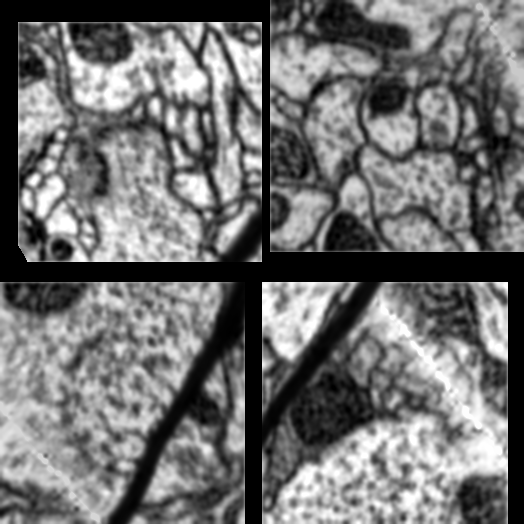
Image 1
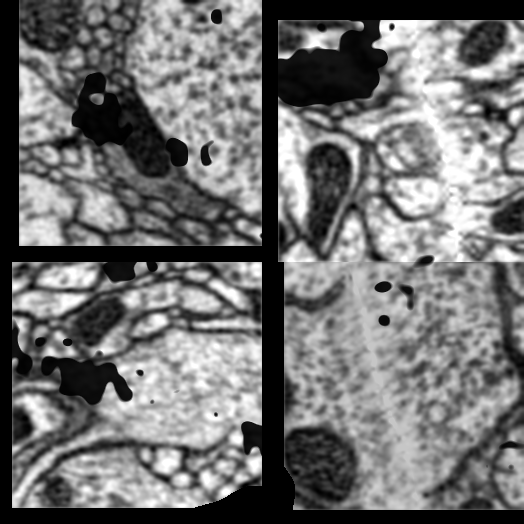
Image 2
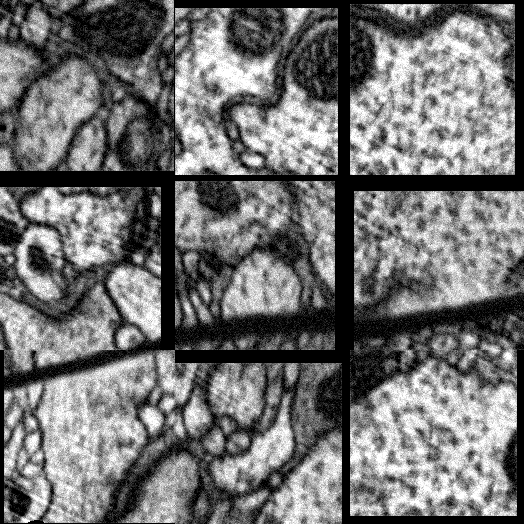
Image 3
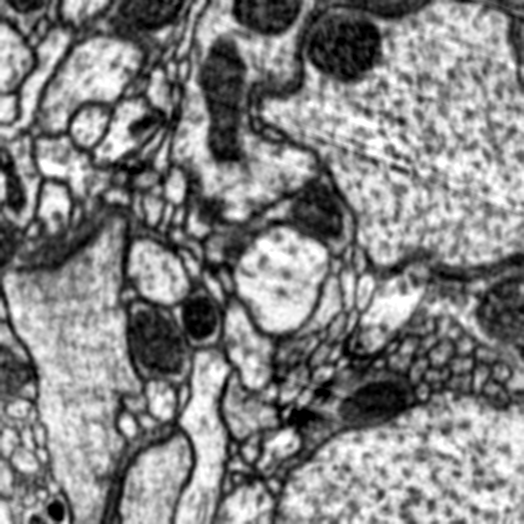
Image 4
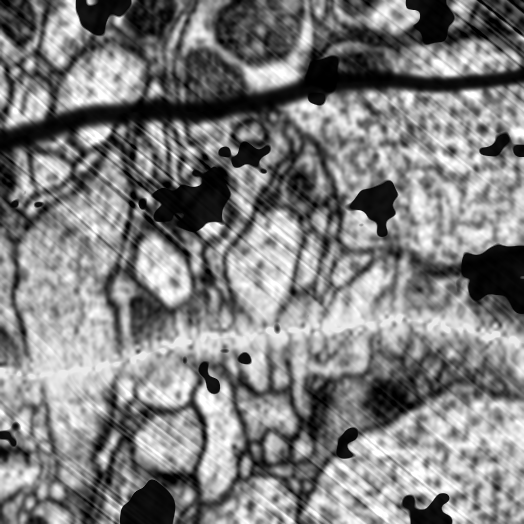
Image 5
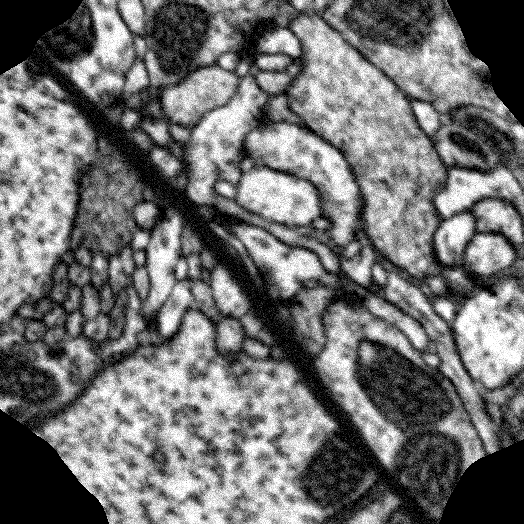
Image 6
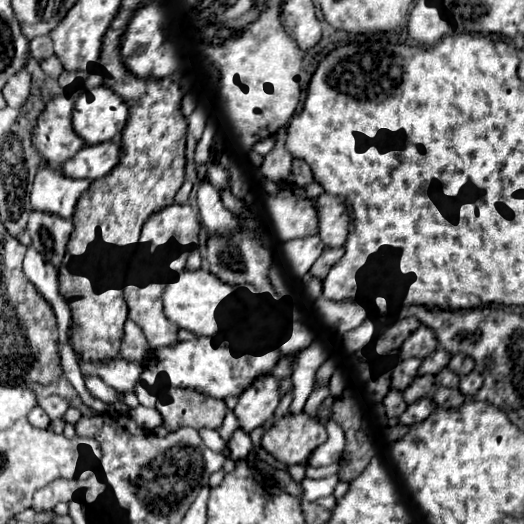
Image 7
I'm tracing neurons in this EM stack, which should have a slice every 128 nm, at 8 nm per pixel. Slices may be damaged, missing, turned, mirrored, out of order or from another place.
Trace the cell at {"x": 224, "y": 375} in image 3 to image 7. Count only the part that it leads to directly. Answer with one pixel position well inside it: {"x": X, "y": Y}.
{"x": 291, "y": 440}

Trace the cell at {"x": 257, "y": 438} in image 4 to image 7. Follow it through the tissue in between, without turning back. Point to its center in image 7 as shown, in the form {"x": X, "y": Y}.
{"x": 329, "y": 453}

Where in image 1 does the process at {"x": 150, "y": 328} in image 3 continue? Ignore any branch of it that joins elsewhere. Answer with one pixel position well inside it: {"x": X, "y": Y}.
{"x": 416, "y": 233}

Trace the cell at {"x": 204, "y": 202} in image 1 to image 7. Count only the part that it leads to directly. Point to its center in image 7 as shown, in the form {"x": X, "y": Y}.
{"x": 196, "y": 365}

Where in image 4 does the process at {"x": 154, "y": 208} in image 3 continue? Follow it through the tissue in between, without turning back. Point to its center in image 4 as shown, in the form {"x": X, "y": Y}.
{"x": 176, "y": 189}

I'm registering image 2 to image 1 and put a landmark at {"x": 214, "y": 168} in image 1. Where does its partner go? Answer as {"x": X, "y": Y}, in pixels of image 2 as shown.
{"x": 127, "y": 317}

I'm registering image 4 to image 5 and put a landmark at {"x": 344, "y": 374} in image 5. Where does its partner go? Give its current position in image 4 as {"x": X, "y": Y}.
{"x": 342, "y": 387}

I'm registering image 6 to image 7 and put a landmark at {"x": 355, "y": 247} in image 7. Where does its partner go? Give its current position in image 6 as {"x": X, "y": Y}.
{"x": 200, "y": 355}

